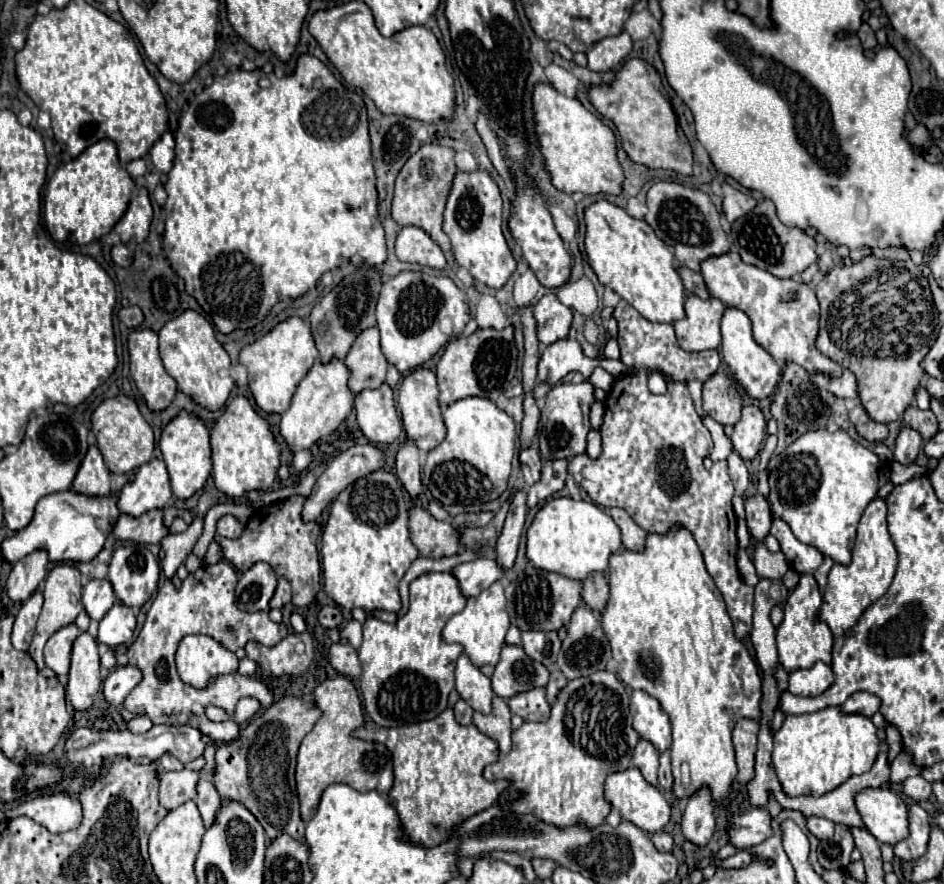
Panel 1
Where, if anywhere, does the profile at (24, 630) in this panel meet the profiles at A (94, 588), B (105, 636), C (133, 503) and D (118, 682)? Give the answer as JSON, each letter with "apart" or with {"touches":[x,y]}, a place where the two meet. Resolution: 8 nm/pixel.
{"A":"apart","B":"apart","C":"apart","D":"apart"}

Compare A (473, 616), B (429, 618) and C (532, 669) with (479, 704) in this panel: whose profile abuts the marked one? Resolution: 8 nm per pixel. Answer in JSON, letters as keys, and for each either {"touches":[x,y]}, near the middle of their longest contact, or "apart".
{"A":{"touches":[470,660]},"B":{"touches":[454,671]},"C":{"touches":[491,686]}}

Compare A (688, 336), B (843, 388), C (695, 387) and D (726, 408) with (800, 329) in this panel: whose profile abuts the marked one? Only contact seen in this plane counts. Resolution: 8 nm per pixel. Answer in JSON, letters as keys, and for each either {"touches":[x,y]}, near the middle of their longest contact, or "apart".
{"A":{"touches":[719,299]},"B":{"touches":[827,374]},"C":"apart","D":"apart"}

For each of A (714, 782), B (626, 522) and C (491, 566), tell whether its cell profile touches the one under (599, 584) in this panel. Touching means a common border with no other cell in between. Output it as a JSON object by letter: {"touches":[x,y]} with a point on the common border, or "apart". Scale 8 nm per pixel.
{"A":{"touches":[608,595]},"B":"apart","C":"apart"}

